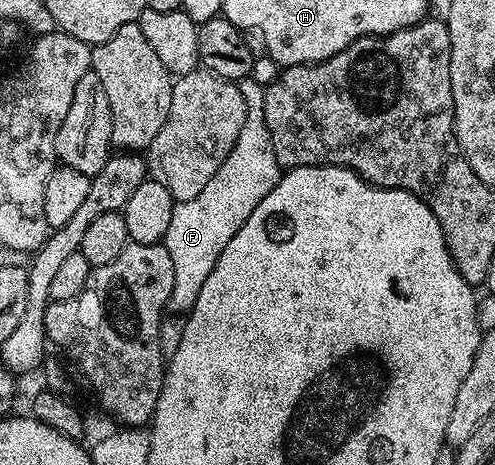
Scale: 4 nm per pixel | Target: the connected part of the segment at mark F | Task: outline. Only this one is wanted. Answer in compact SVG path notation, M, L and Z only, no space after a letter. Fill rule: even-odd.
M252 76L237 82L237 87L240 95L244 95L246 114L244 127L240 127L240 136L236 138L236 147L232 147L220 171L212 175L196 199L175 204L172 220L168 223L164 242L168 255L172 255L172 295L168 309L174 315L189 314L200 295L200 287L204 287L208 275L212 275L212 267L216 267L216 259L220 259L220 251L224 251L232 235L248 223L248 215L260 207L264 195L276 187L284 172L276 159L272 135L264 119L265 88Z

